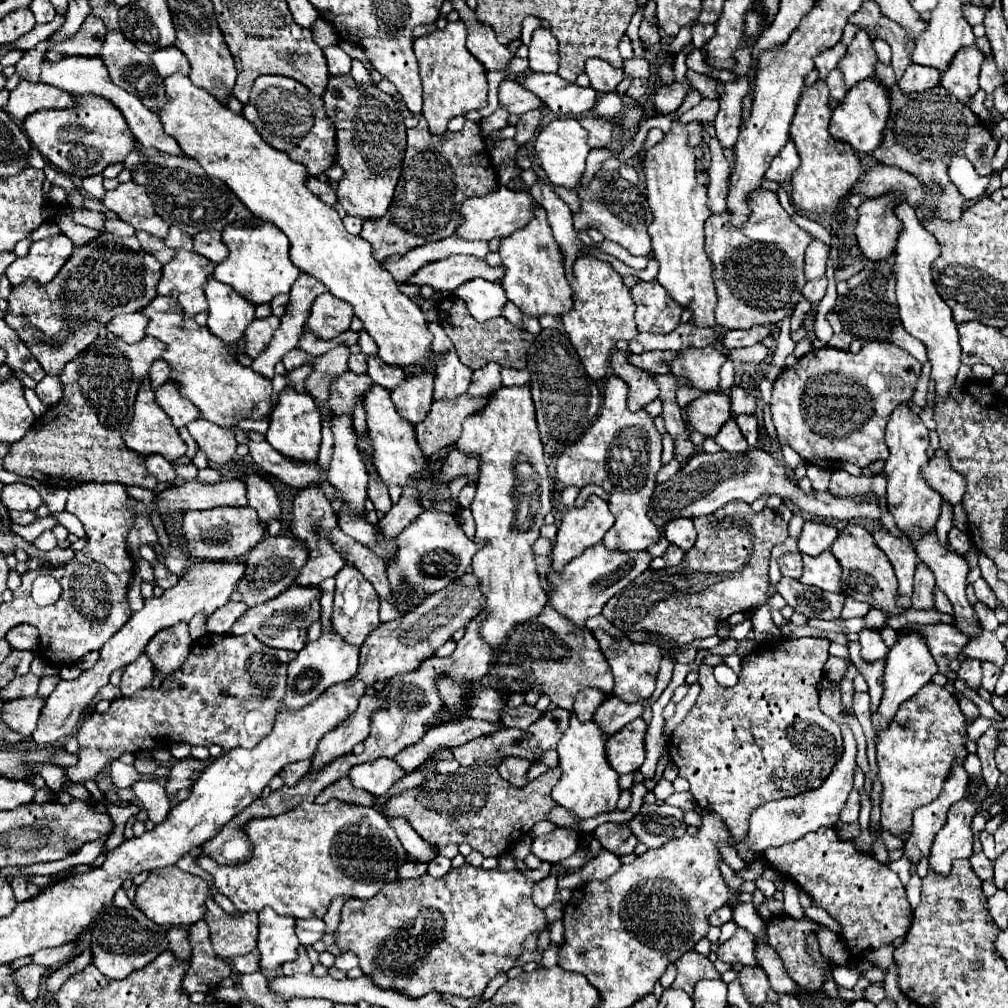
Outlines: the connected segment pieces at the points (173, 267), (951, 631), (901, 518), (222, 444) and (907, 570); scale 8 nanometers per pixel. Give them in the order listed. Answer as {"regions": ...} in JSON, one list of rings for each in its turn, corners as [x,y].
{"regions":[[[[178,249],[172,261],[162,267],[158,293],[172,295],[184,317],[194,317],[196,313],[208,309],[204,299],[204,283],[214,267],[216,263],[200,257],[198,253]]],[[[944,623],[908,625],[906,629],[918,629],[926,637],[928,649],[930,649],[936,665],[938,665],[938,671],[944,675],[948,673],[950,661],[954,661],[962,653],[962,649],[966,647],[966,643],[970,641],[970,637],[964,631],[960,631],[954,625],[944,625]]],[[[898,405],[886,425],[886,445],[890,449],[890,457],[886,459],[884,473],[888,477],[888,493],[886,499],[890,503],[890,513],[896,519],[896,525],[906,533],[920,537],[928,533],[940,515],[940,503],[942,497],[938,491],[932,491],[932,487],[926,483],[922,475],[922,465],[928,463],[928,429],[920,421],[920,417],[906,405]]],[[[204,417],[190,421],[186,427],[198,443],[198,449],[206,453],[212,467],[228,467],[234,461],[238,443],[232,429],[216,427],[214,423],[208,423],[208,419]]],[[[884,529],[874,531],[874,543],[884,551],[884,555],[888,557],[888,561],[894,567],[896,579],[898,579],[898,599],[896,605],[902,609],[910,609],[912,607],[912,575],[914,575],[914,567],[918,563],[918,555],[914,553],[914,549],[910,547],[908,539],[896,539],[890,537]]]]}

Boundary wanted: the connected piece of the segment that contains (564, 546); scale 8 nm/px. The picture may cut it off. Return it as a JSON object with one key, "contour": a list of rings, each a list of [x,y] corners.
{"contour":[[[590,495],[584,507],[572,507],[558,527],[558,535],[552,549],[554,571],[562,573],[564,565],[584,553],[596,541],[602,541],[606,531],[614,525],[614,515],[608,511],[608,503],[598,495]]]}

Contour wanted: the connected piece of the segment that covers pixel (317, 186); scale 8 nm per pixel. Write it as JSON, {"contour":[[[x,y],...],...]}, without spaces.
{"contour":[[[310,177],[308,179],[308,189],[318,195],[326,205],[336,205],[338,203],[338,197],[336,197],[336,191],[322,179],[316,179],[316,177]]]}

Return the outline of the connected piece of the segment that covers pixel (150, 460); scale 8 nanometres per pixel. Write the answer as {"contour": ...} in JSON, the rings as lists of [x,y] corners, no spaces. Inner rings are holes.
{"contour":[[[150,455],[146,457],[146,469],[158,479],[158,481],[174,481],[176,471],[172,463],[168,463],[162,455]]]}

